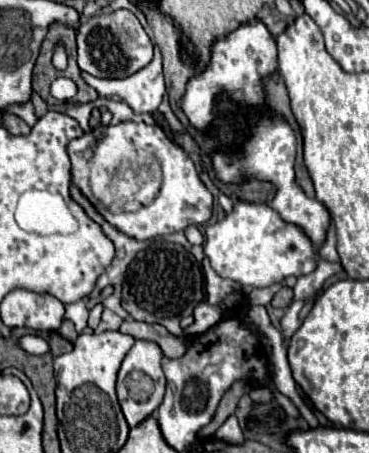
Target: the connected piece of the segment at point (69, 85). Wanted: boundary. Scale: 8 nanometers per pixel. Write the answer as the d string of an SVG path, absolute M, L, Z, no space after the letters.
M57 78L51 84L51 94L57 100L71 100L77 94L77 84L73 80L69 80L69 78Z

